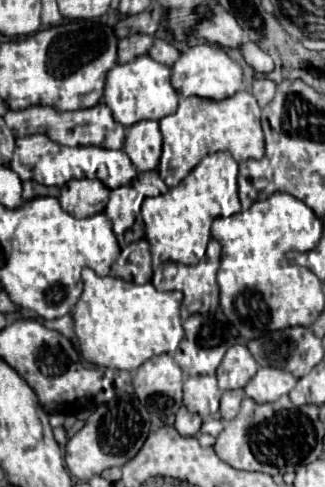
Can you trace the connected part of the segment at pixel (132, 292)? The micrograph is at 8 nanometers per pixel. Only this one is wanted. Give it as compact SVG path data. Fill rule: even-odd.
M113 267L108 276L97 276L91 268L83 270L83 294L79 302L73 308L73 320L75 320L75 334L79 338L81 354L87 362L105 366L105 368L119 368L119 370L135 370L145 360L157 354L173 354L183 338L181 328L181 306L183 294L181 292L159 292L153 288L151 280L147 284L133 284L125 282L119 276L115 276Z

